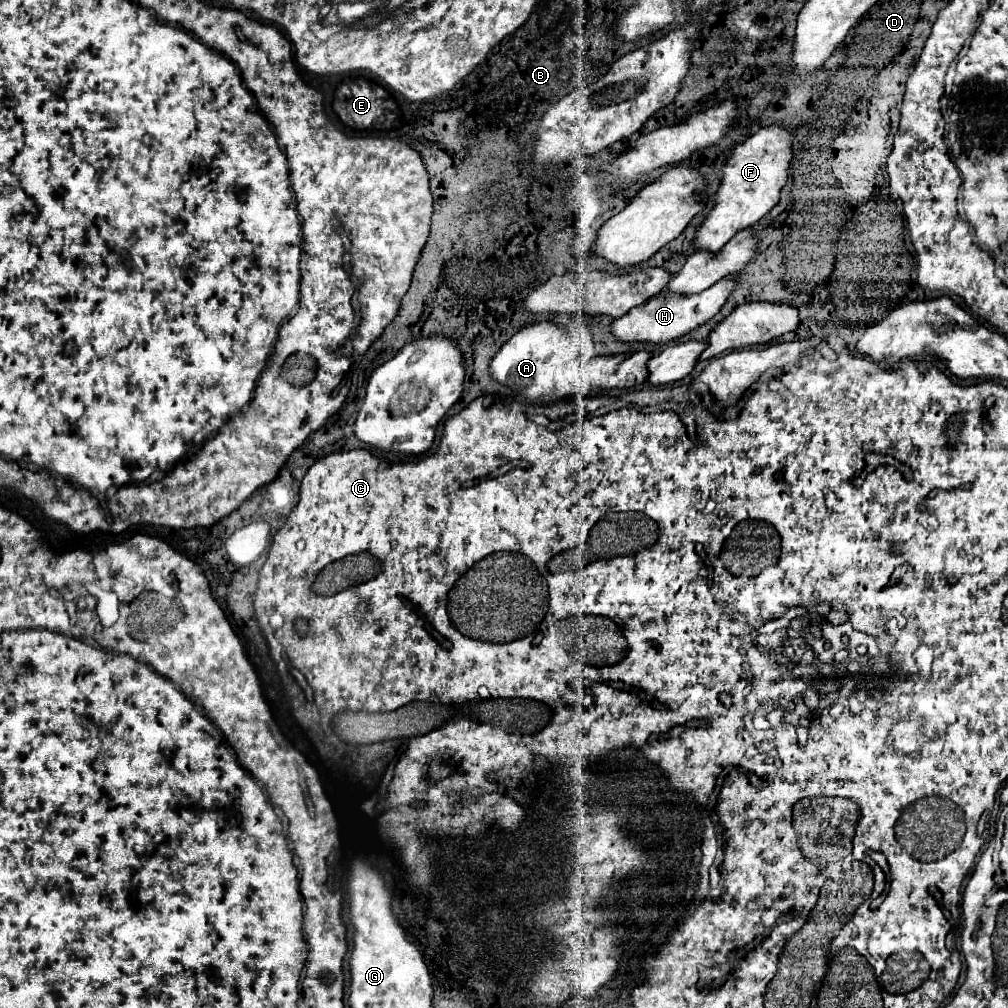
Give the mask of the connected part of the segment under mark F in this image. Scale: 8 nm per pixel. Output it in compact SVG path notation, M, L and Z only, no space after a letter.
M774 123L762 127L742 145L722 167L722 185L718 189L716 205L706 215L696 231L696 247L720 251L736 231L756 225L780 199L780 191L788 181L788 167L792 163L792 131L786 125Z

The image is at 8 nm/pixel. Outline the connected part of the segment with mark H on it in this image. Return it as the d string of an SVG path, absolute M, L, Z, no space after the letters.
M730 275L730 277L720 279L718 283L708 287L706 291L694 293L694 295L662 291L662 293L654 295L650 301L630 309L630 313L626 313L624 317L616 319L612 323L612 333L618 341L640 341L640 343L654 343L654 345L678 339L686 333L690 333L692 329L700 327L702 323L710 321L722 309L722 305L728 301L736 283L738 283L738 279Z

